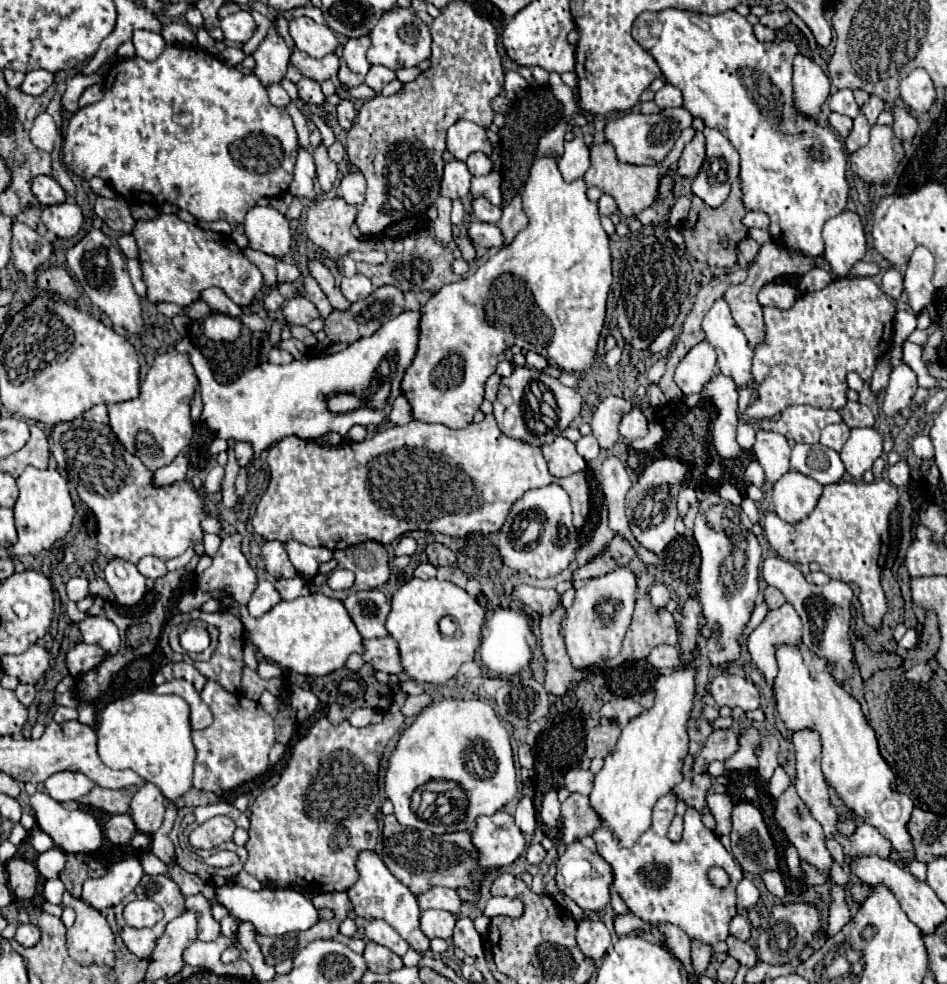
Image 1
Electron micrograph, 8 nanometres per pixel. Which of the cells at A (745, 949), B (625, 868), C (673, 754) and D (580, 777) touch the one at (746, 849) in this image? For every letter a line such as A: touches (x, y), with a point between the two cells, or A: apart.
A: apart
B: touches (736, 860)
C: apart
D: apart

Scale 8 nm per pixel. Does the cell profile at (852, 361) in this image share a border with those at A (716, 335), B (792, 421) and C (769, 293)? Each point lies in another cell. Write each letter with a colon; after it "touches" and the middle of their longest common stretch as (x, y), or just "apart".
A: touches (752, 367)
B: touches (797, 405)
C: touches (781, 307)

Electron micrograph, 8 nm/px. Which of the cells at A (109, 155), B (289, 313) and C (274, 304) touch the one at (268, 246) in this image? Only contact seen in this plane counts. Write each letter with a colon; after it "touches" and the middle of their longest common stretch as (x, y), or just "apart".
A: touches (247, 213)
B: apart
C: apart

